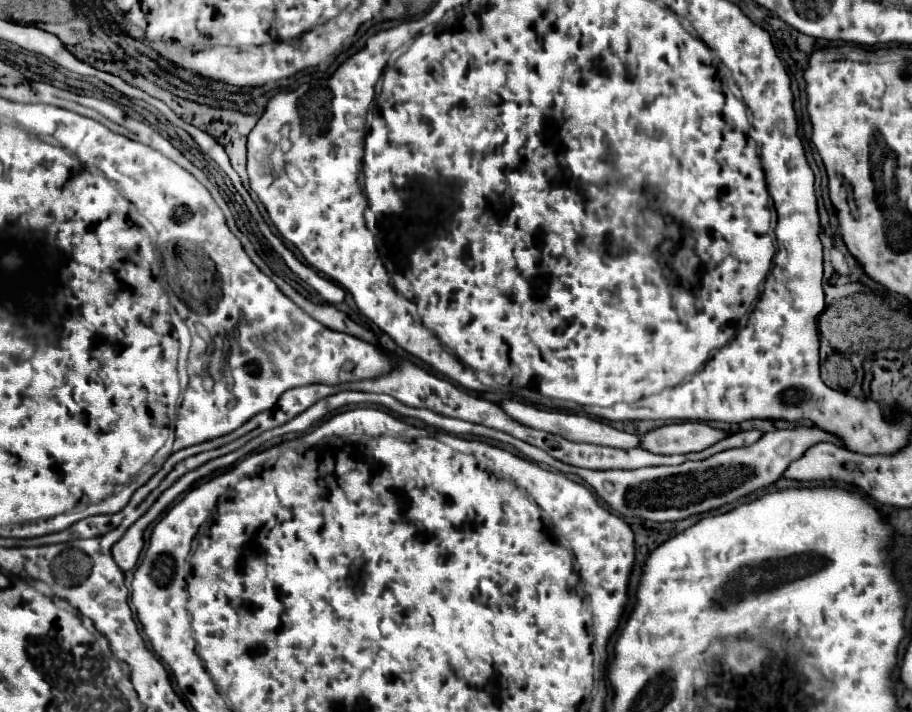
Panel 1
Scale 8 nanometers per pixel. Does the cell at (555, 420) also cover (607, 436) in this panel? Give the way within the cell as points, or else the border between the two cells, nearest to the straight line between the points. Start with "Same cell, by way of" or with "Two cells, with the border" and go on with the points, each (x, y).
Same cell, by way of (581, 430)

